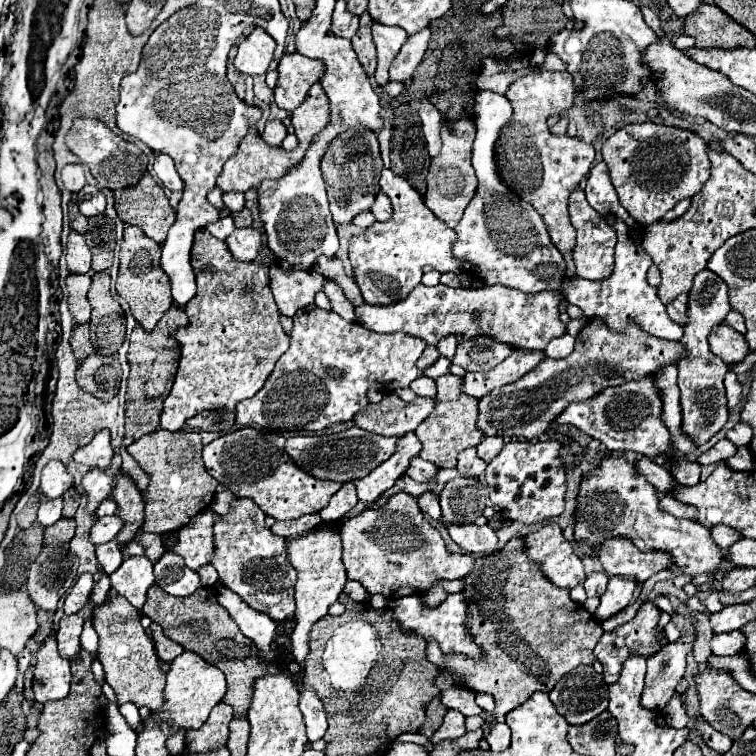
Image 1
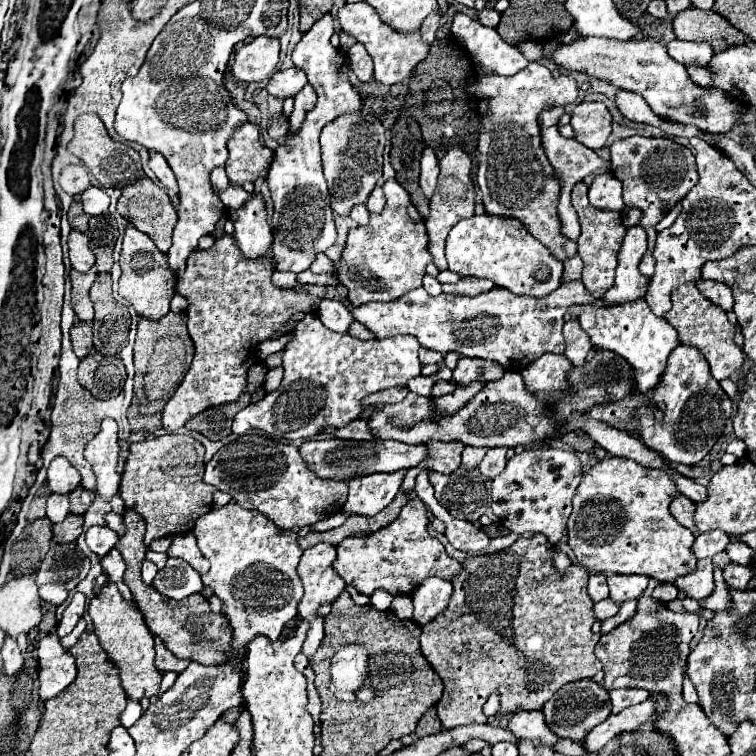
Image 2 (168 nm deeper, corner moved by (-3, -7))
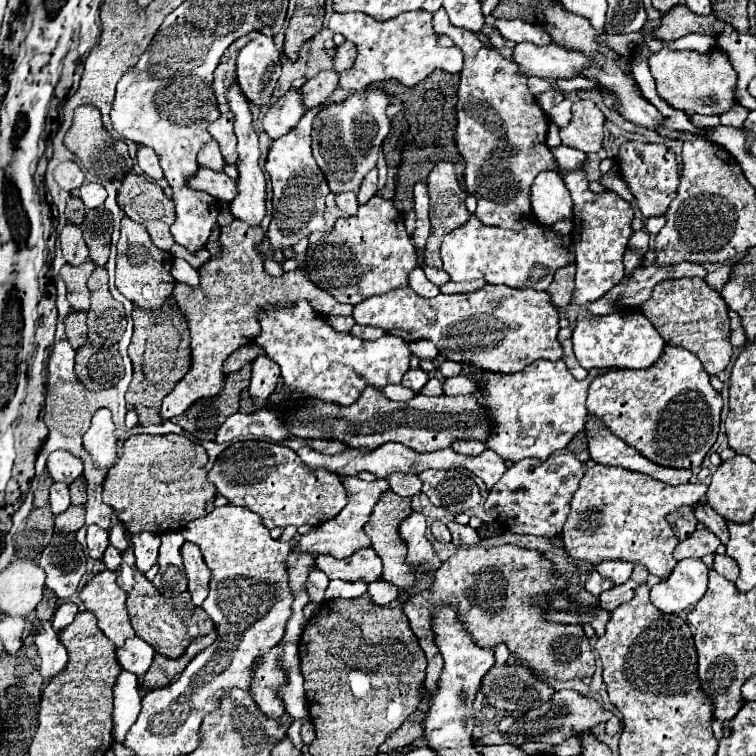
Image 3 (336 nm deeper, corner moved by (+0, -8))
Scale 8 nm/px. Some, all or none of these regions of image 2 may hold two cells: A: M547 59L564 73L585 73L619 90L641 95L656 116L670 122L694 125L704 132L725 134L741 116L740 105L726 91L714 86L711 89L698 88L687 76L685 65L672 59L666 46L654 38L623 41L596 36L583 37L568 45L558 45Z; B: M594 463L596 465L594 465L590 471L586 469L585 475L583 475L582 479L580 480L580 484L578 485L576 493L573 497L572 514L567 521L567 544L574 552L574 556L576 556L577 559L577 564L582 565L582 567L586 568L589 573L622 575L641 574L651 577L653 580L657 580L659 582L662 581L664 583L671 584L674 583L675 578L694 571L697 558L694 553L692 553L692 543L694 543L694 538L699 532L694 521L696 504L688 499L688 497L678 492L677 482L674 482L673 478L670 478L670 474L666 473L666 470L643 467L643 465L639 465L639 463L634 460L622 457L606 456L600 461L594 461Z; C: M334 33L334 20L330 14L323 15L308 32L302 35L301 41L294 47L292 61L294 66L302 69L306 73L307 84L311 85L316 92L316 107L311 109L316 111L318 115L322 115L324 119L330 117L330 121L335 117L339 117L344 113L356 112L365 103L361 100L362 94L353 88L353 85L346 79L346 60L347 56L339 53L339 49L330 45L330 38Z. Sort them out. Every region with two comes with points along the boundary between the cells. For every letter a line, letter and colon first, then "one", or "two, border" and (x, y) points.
A: one
B: two, border (681, 494), (669, 505), (668, 510), (694, 536)
C: one

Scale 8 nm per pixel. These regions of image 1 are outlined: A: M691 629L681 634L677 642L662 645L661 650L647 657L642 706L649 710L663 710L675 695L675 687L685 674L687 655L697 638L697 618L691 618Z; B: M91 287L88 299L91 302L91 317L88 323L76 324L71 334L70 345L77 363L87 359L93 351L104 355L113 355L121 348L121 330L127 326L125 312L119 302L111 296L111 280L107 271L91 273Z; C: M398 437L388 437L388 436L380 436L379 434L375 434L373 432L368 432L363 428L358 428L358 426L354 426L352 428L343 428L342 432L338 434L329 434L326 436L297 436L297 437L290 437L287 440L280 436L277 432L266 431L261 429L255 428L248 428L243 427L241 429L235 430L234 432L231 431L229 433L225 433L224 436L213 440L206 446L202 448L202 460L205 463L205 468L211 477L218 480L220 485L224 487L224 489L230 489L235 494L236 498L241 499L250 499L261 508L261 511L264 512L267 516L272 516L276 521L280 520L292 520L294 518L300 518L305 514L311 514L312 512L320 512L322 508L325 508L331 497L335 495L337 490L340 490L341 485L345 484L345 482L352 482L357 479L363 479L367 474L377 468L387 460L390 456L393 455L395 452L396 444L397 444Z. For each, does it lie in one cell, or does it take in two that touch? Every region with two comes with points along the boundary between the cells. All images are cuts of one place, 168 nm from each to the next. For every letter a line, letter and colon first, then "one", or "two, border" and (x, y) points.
A: one
B: two, border (88, 322), (90, 344), (94, 350)
C: two, border (286, 440), (284, 442), (284, 451), (300, 469), (317, 478), (332, 479), (341, 484)

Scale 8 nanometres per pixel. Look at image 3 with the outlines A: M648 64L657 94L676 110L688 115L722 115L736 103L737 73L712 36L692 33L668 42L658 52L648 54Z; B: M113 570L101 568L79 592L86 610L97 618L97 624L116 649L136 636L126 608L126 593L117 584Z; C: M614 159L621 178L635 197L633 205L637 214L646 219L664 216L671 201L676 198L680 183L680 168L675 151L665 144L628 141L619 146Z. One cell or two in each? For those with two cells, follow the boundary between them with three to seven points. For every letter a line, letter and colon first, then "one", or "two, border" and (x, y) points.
A: two, border (665, 46), (673, 50), (693, 49), (702, 53), (705, 53), (712, 47), (716, 47)
B: one
C: one

